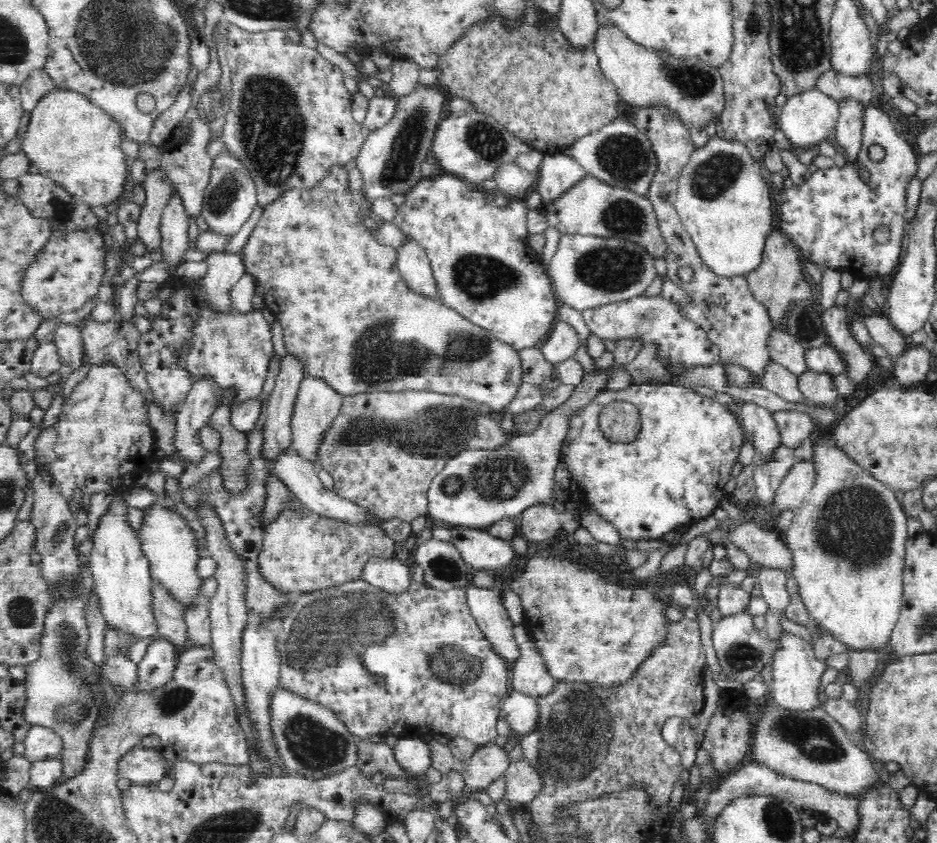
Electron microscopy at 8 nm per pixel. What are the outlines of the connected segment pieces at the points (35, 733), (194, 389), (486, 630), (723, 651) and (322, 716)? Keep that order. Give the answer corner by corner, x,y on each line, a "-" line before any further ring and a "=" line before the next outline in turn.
32,725
24,740
24,756
31,762
54,760
62,757
64,744
62,737
50,727
=
209,381
192,383
190,392
180,404
180,412
175,417
172,455
181,461
184,471
198,466
207,455
200,442
198,429
208,424
209,416
216,408
214,384
=
471,582
465,592
469,608
484,639
490,643
492,652
505,662
510,672
522,658
522,651
514,640
514,624
502,604
501,593
474,586
=
749,612
726,616
717,620
713,623
712,638
710,640
712,640
712,648
716,651
716,660
727,674
727,678
742,684
749,683
754,678
759,677
759,673
764,666
770,662
774,649
769,646
769,642
762,640
762,636
754,627
=
279,688
274,694
272,715
274,740
285,772
324,778
357,764
358,738
327,707

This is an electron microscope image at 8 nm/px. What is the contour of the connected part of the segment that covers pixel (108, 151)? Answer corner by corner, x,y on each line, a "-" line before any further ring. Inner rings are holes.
54,88
38,100
31,117
28,132
23,140
22,152
31,161
32,168
57,182
66,192
88,206
107,206
124,196
124,184
128,178
126,155
121,148
124,134
120,126
105,111
78,92

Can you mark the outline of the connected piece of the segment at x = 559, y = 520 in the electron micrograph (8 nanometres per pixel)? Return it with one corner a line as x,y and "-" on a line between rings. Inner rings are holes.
550,503
531,504
521,512
519,528
521,537
529,542
540,543
547,538
554,538
558,534
571,535
574,530
581,526
578,513
556,509

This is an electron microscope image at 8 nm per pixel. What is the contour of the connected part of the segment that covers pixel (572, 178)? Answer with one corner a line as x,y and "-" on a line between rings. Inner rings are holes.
563,151
544,154
536,188
540,194
540,208
545,211
548,206
552,206
556,198
566,194
587,174
574,158

